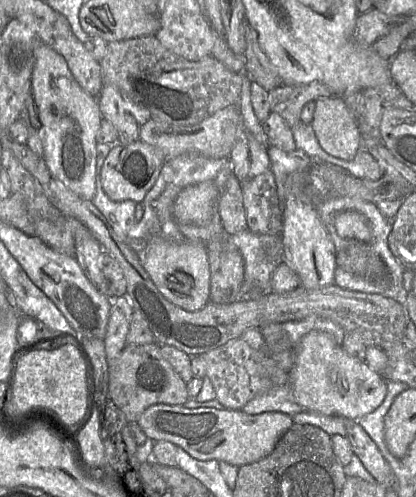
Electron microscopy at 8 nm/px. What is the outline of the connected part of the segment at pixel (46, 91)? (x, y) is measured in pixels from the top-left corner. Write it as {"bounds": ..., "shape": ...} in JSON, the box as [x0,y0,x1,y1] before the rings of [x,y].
{"bounds":[32,42,102,200],"shape":[[[43,42],[33,49],[32,96],[41,125],[43,158],[54,178],[87,200],[95,195],[96,140],[102,123],[97,98],[89,95],[73,77],[65,58]]]}

